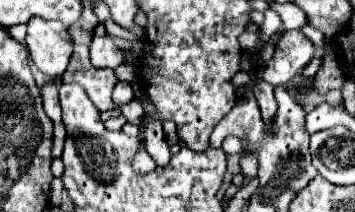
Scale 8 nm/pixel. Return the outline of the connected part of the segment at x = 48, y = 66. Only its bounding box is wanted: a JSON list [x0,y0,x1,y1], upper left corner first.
[26,19,72,81]

